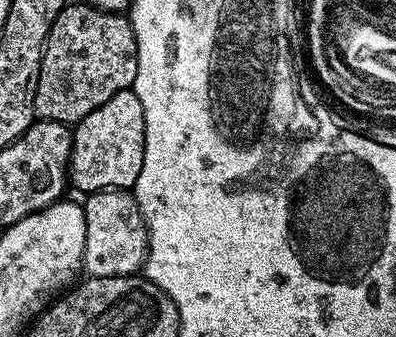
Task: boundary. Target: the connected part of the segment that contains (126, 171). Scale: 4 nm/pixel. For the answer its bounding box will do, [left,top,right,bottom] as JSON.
[68,88,146,194]

